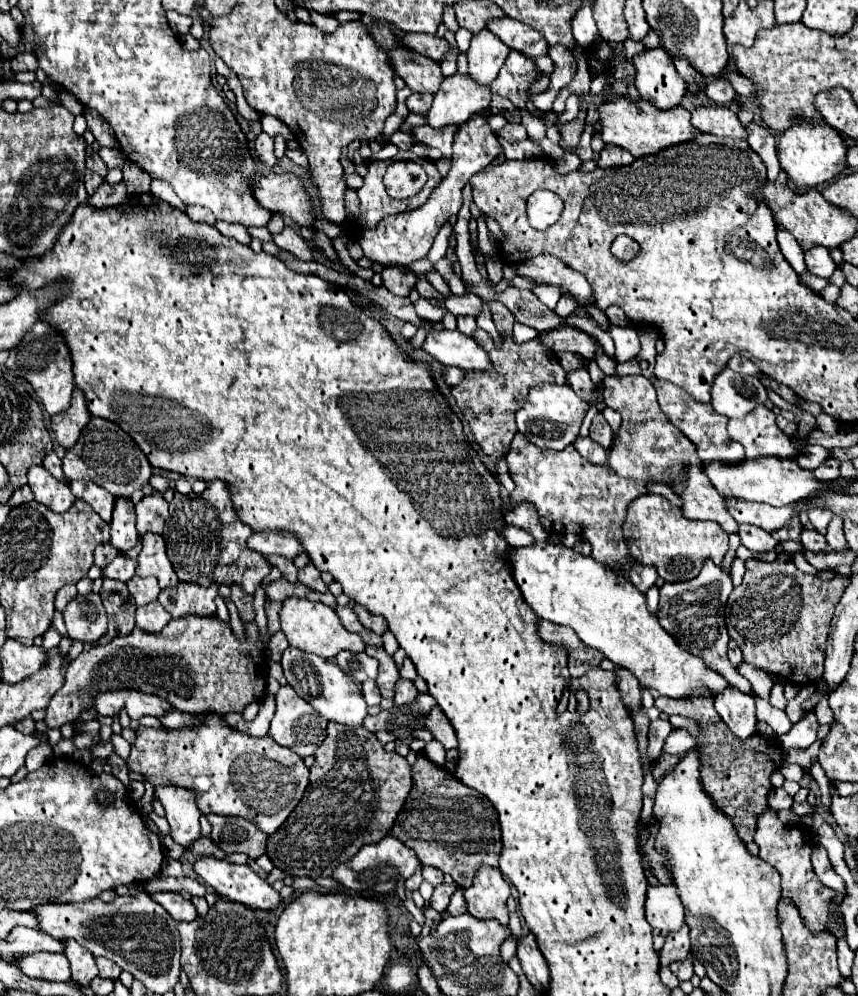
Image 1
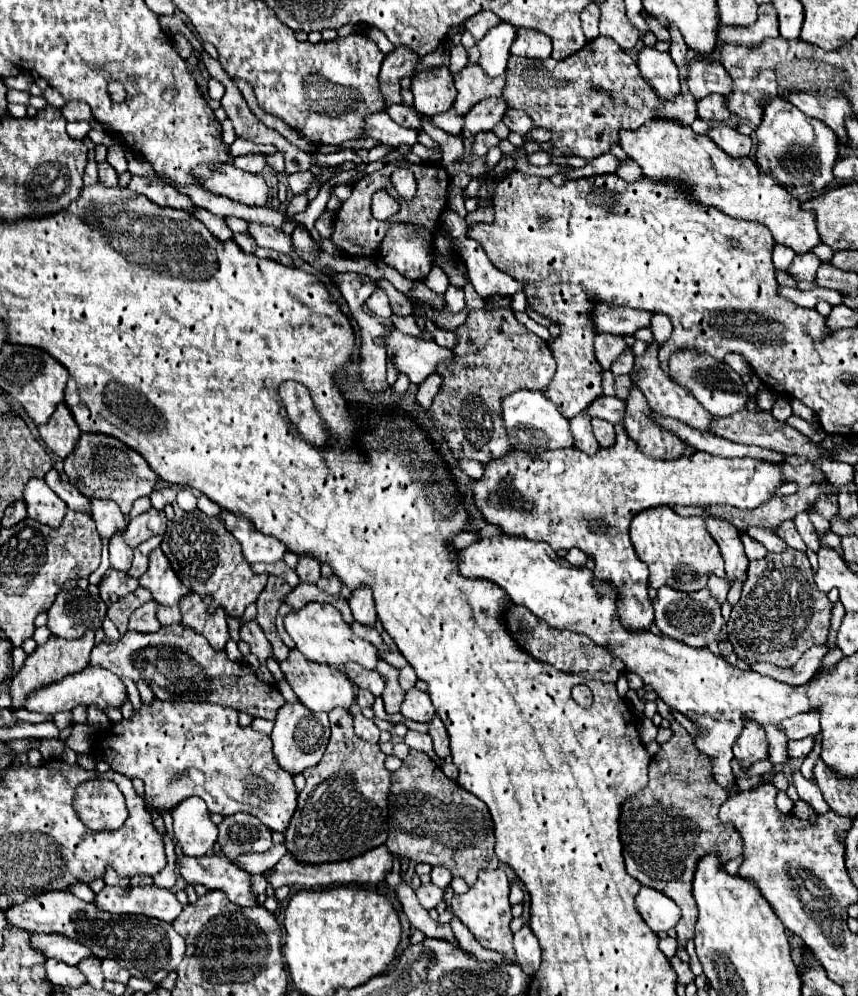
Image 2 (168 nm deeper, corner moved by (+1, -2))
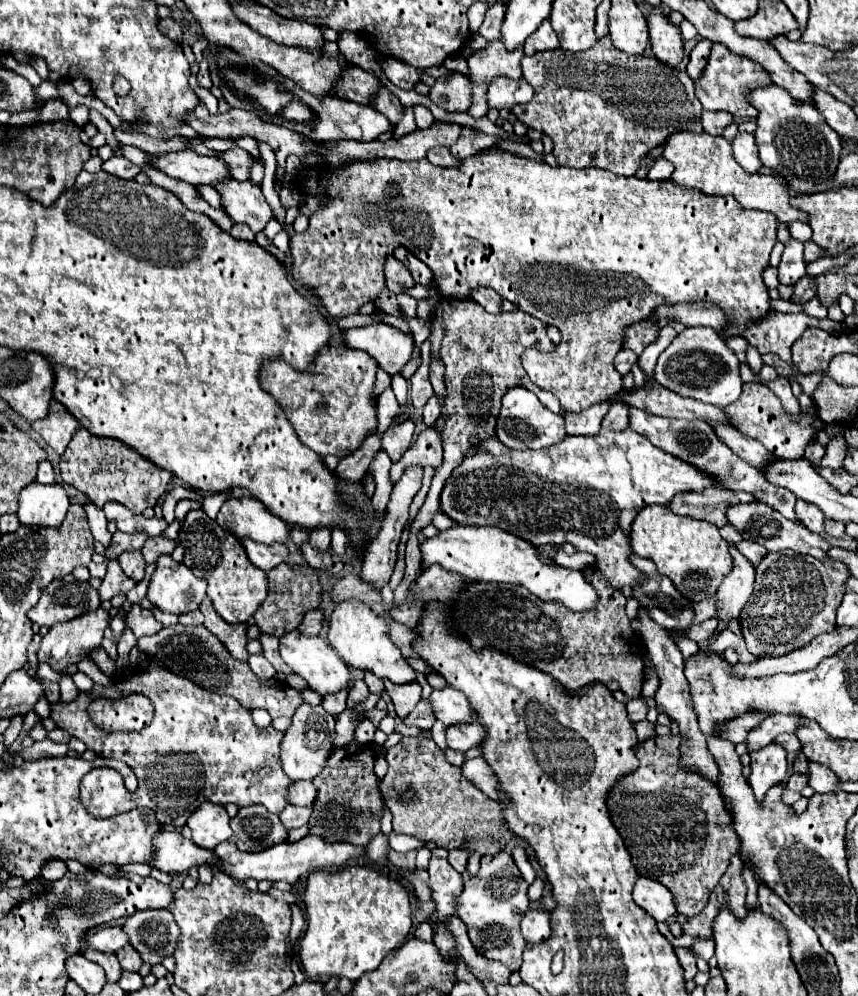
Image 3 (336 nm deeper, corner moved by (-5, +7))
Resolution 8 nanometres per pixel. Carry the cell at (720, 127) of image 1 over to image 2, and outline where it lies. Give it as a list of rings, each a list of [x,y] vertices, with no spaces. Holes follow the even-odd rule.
[[[718,125],[718,127],[710,127],[706,131],[706,135],[728,155],[738,157],[738,155],[748,155],[752,149],[752,139],[748,135],[738,133],[734,127],[728,125]]]

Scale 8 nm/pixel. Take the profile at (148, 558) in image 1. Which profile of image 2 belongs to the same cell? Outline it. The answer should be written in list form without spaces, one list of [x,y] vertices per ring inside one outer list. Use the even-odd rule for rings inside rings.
[[[160,547],[154,549],[148,559],[150,565],[148,571],[140,577],[140,585],[146,587],[160,605],[176,605],[178,599],[188,593],[188,587],[174,575],[170,561]]]

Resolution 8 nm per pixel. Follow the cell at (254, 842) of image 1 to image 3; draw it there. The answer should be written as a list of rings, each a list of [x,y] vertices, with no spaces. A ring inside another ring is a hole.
[[[260,804],[240,808],[238,816],[230,820],[230,826],[234,830],[232,840],[242,852],[262,852],[288,838],[288,830],[280,818],[274,814],[272,822],[272,814]]]

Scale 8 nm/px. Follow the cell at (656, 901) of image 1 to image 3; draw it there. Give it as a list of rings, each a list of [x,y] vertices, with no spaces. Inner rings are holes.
[[[640,876],[636,880],[636,884],[634,884],[632,898],[656,922],[664,922],[666,918],[670,918],[670,916],[676,914],[676,908],[674,908],[674,900],[672,900],[670,890],[666,886],[662,886],[660,882],[656,882],[656,880],[650,880],[650,878]]]

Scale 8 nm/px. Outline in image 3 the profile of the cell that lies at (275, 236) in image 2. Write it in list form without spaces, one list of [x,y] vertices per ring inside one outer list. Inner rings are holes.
[[[226,178],[214,188],[222,198],[224,212],[236,224],[248,224],[254,232],[260,232],[274,218],[260,186],[254,186],[250,180],[238,182],[234,178]]]

